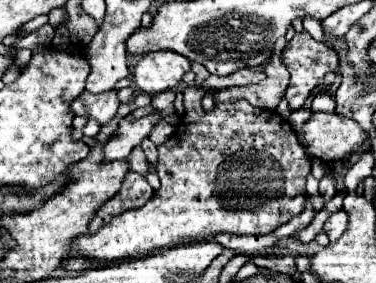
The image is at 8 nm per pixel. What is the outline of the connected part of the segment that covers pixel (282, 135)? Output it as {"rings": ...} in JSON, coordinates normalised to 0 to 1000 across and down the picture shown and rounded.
{"rings":[[[500,304],[489,318],[495,396],[479,417],[468,466],[420,516],[415,615],[426,622],[426,671],[410,678],[394,721],[303,763],[303,777],[277,792],[255,827],[218,827],[197,841],[181,876],[181,912],[213,898],[261,940],[282,940],[479,862],[553,855],[585,820],[718,827],[809,742],[824,572],[793,509],[782,452],[745,417],[739,396],[676,382],[654,367],[654,353],[574,367],[564,396],[543,396],[532,375],[537,332],[543,311],[532,304]]]}

